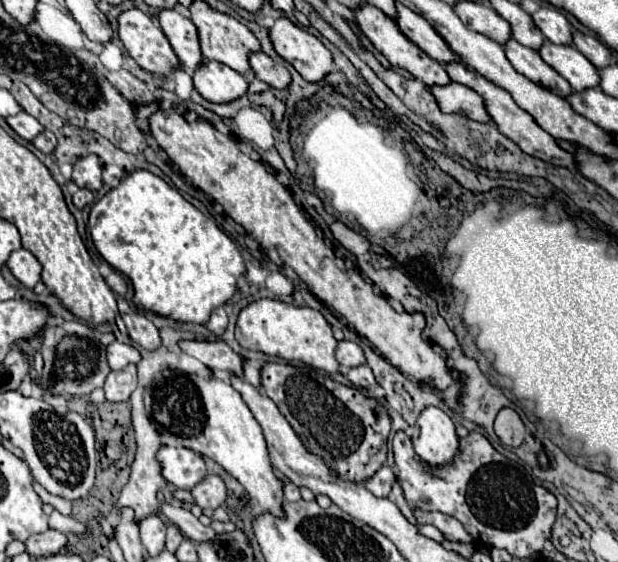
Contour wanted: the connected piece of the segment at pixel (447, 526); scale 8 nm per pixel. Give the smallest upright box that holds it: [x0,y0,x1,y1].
[413,510,473,542]

